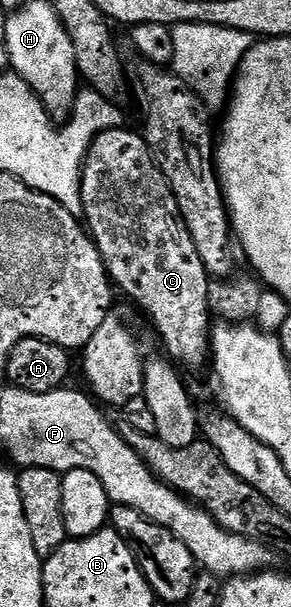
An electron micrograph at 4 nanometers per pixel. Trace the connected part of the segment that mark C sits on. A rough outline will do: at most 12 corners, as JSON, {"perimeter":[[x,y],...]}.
{"perimeter":[[104,130],[81,214],[168,357],[211,358],[211,281],[144,133]]}

